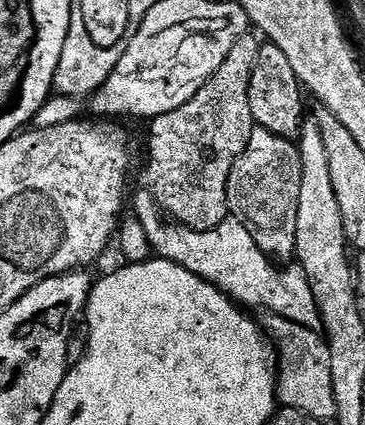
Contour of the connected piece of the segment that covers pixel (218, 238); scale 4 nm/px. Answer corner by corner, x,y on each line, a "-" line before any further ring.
142,189
135,197
134,211
133,214
144,227
153,254
157,258
172,261
188,269
188,273
196,273
196,277
208,281
243,308
263,307
263,312
296,321
296,325
304,325
313,331
321,328
320,309
316,305
316,297
312,295
312,285
308,285
308,277
301,266
286,265
281,271
278,268
281,266
275,265
270,256
262,252
260,245
252,241
252,233
244,229
240,220
228,217
216,229
207,231
180,227
164,218
146,189

